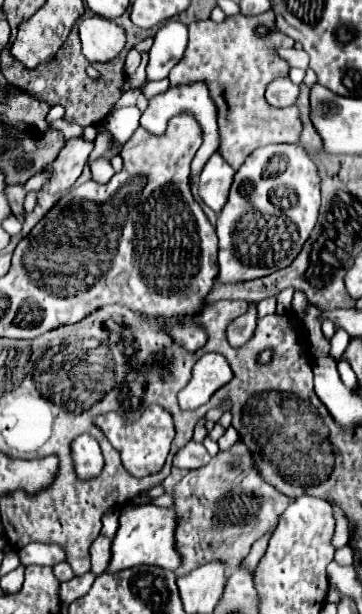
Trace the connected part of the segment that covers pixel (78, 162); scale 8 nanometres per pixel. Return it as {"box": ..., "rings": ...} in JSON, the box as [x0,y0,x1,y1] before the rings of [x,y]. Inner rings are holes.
{"box":[48,137,94,193],"rings":[[[84,137],[68,139],[66,147],[60,151],[58,159],[52,165],[54,177],[48,185],[48,191],[50,193],[66,193],[74,185],[74,181],[82,175],[92,149],[94,149],[94,143],[86,141]]]}

